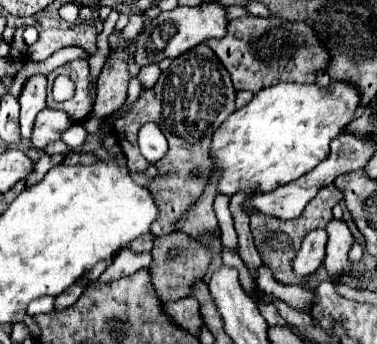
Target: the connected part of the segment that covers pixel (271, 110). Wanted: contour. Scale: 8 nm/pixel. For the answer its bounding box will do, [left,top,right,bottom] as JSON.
[209,83,359,197]

